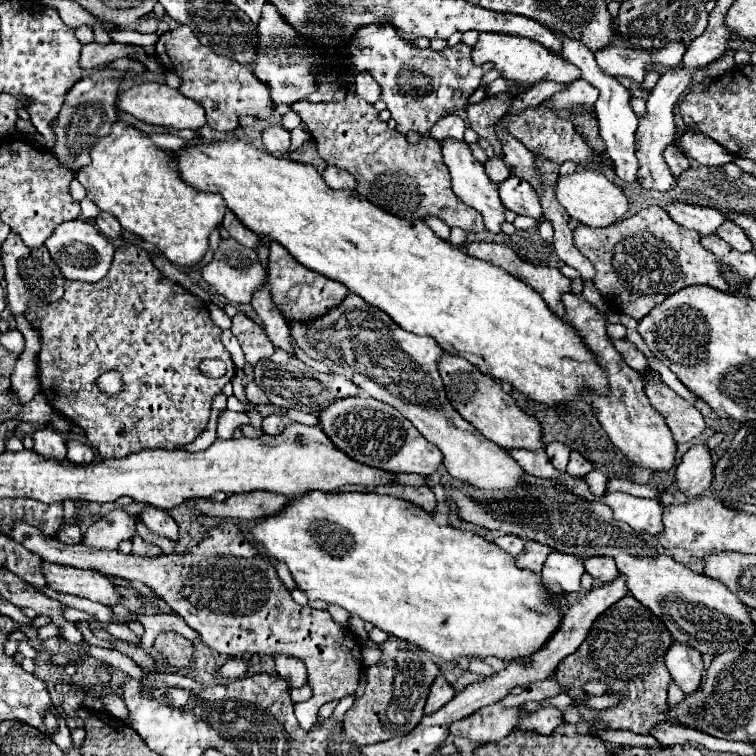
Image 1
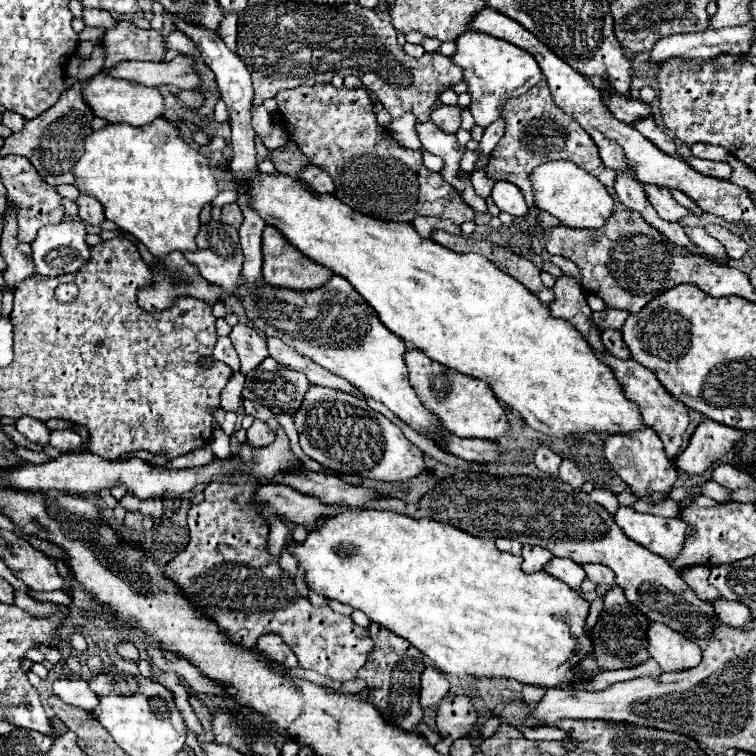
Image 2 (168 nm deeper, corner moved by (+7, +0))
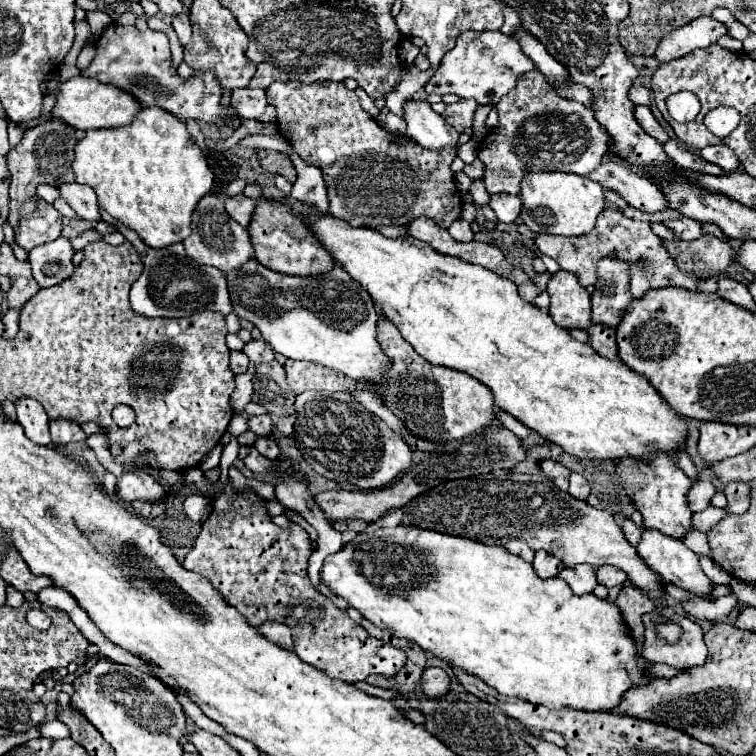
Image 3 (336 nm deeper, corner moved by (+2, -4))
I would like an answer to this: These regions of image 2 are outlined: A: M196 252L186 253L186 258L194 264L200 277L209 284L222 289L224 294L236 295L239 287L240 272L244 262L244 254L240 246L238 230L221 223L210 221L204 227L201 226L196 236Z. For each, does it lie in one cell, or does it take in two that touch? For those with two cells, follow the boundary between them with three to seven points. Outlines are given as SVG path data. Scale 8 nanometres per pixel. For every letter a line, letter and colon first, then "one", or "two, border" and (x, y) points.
A: one

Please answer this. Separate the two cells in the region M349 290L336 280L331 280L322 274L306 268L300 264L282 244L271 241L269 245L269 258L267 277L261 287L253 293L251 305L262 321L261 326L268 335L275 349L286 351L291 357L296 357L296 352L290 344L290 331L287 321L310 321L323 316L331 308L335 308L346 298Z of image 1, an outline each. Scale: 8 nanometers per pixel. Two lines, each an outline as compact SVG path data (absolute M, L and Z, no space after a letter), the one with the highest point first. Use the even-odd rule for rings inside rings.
M271 241L267 266L267 282L271 289L271 301L281 311L286 321L310 321L323 316L346 298L349 290L336 280L300 264L282 244Z
M264 279L261 287L253 293L251 305L260 317L261 326L264 327L264 331L275 349L286 351L291 357L296 357L296 352L290 344L291 336L287 321L281 311L275 307L274 301L271 301L271 289L267 279Z

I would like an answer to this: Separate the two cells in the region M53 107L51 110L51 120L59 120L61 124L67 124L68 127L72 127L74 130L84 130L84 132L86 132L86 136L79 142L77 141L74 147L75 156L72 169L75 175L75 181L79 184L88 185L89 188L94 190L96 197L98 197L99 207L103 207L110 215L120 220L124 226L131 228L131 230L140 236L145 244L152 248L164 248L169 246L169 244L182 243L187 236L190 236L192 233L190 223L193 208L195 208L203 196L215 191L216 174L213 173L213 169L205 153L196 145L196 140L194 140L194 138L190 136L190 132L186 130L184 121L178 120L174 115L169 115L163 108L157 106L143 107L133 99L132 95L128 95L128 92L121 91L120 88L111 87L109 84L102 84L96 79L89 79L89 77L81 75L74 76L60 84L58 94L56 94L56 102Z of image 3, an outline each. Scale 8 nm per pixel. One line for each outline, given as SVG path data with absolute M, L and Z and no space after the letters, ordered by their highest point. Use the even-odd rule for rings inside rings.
M79 75L60 84L53 107L51 120L59 120L61 124L67 124L74 130L88 132L88 130L117 128L117 126L130 124L135 114L139 114L143 106L137 103L132 95L121 91L120 88Z
M152 106L152 107L142 107L139 114L135 114L134 118L130 124L125 124L124 126L117 126L117 128L104 128L97 130L88 130L84 138L77 141L74 147L74 160L72 163L72 169L75 175L75 181L79 184L88 185L89 188L94 190L96 197L98 197L99 207L103 207L104 210L108 211L110 215L120 220L124 226L131 228L145 244L152 248L164 248L169 246L169 244L182 243L182 241L190 236L192 229L190 229L191 216L193 208L196 204L206 196L206 194L213 193L215 187L215 173L209 163L209 159L205 153L196 145L196 140L190 136L190 132L186 130L186 124L184 121L178 120L174 115L169 115L165 112L163 108Z

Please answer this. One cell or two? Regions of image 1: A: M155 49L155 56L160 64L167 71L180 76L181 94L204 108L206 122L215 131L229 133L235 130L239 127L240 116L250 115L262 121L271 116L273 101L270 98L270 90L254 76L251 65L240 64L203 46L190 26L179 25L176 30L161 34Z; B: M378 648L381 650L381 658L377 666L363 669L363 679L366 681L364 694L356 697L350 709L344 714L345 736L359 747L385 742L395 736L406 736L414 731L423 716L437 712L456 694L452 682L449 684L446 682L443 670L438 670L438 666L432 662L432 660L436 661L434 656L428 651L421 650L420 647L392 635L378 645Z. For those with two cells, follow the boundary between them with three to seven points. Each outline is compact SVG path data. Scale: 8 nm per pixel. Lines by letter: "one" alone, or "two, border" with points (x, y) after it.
A: one
B: two, border (442, 673), (431, 682), (423, 708), (425, 714)

